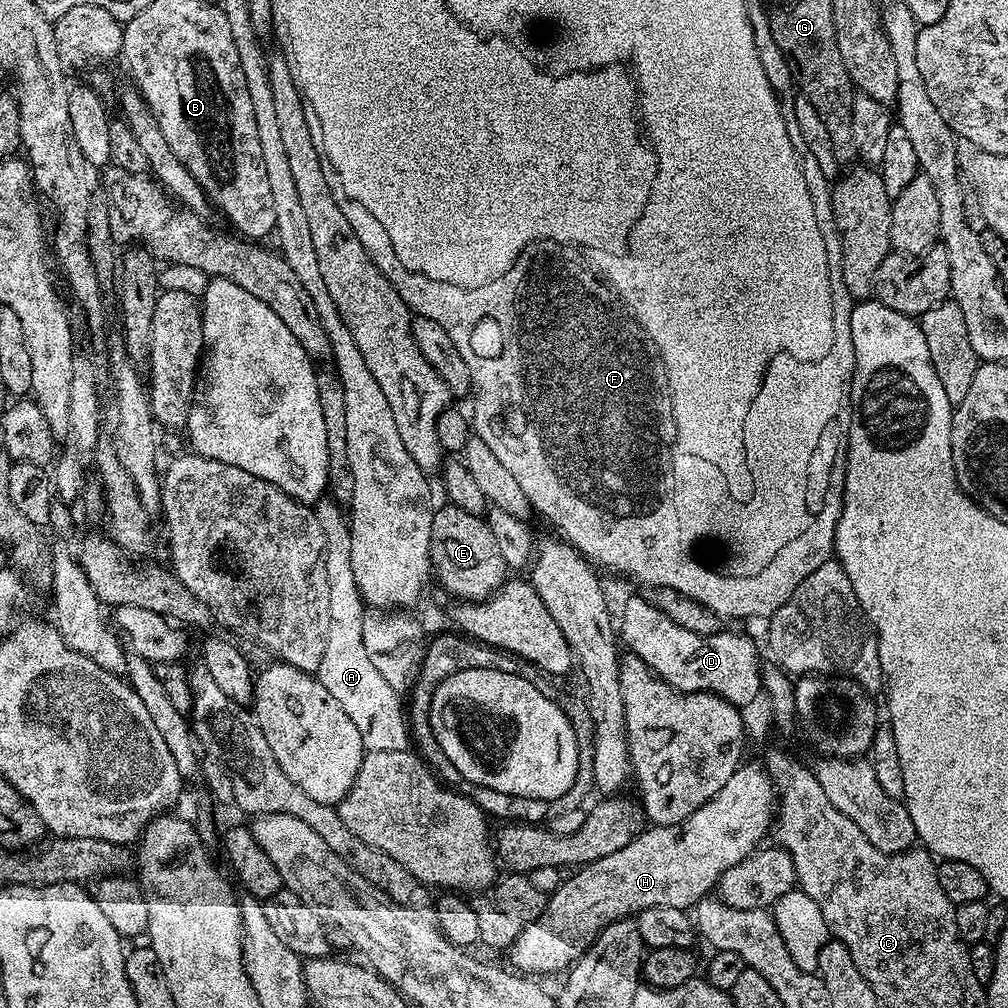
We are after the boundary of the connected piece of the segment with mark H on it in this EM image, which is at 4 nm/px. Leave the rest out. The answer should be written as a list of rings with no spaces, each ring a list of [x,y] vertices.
[[[741,763],[735,774],[722,786],[719,796],[706,802],[690,818],[677,824],[657,824],[648,826],[637,834],[622,849],[608,857],[585,864],[572,876],[563,881],[556,889],[555,899],[576,900],[580,911],[580,920],[584,924],[593,924],[596,930],[606,927],[613,920],[639,914],[645,908],[674,907],[691,909],[700,903],[717,887],[726,870],[738,866],[747,856],[765,843],[764,835],[769,835],[774,824],[774,785],[767,771],[756,764]]]

